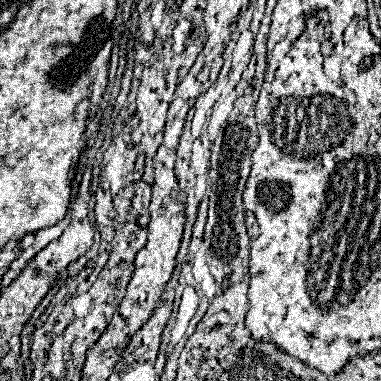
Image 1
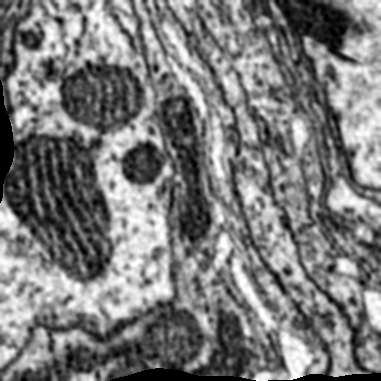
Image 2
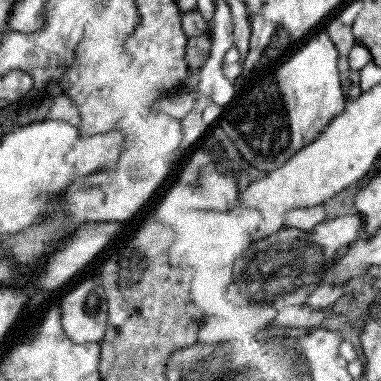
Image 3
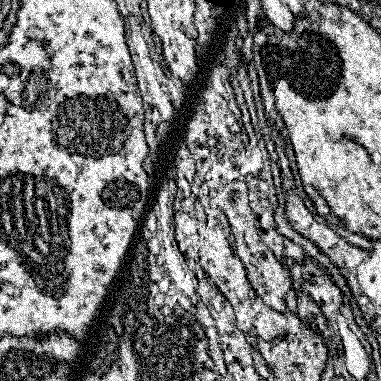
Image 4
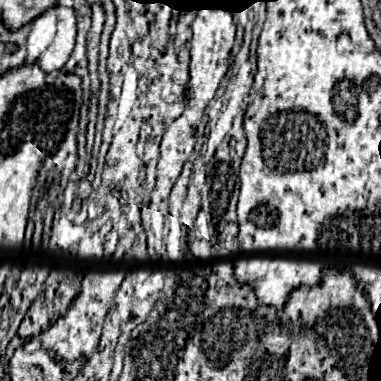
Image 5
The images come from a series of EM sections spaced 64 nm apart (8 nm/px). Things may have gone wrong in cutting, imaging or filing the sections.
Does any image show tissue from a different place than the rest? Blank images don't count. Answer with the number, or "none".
3

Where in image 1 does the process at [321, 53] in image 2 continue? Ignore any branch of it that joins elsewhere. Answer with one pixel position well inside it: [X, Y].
[56, 53]

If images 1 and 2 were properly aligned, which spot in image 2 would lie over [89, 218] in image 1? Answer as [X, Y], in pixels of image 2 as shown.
[328, 180]

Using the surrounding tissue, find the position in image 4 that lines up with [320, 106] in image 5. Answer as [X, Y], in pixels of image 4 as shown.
[62, 88]

